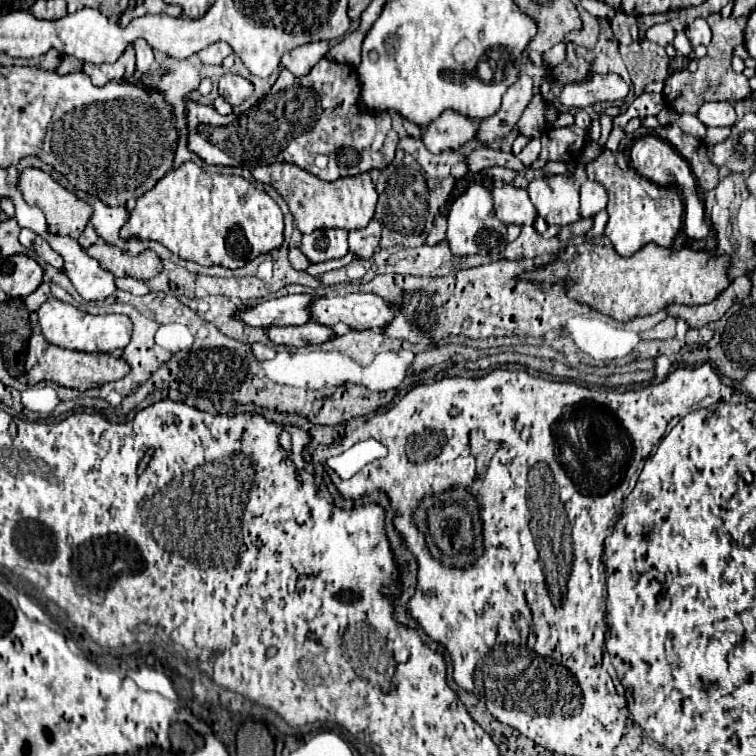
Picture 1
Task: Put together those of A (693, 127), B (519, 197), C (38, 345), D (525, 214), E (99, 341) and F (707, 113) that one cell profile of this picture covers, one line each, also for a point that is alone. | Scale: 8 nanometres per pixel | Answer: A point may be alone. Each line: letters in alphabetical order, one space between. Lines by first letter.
A
B D
C
E
F

